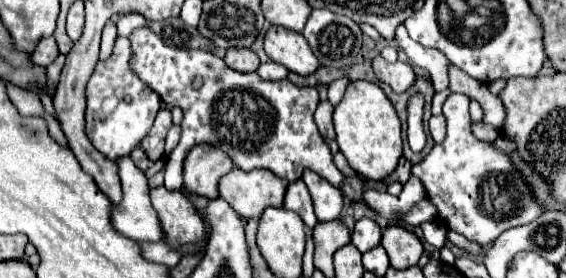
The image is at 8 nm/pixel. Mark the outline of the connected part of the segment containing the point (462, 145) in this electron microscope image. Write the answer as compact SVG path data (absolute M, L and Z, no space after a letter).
M449 96L447 102L443 104L443 114L447 118L447 136L441 144L437 144L423 162L415 164L411 174L417 176L425 190L427 190L427 198L431 200L431 204L437 208L437 218L451 230L463 234L469 240L475 240L479 244L491 244L503 230L503 222L511 224L529 224L533 220L537 220L537 216L541 216L545 210L543 206L537 202L533 190L529 188L529 184L525 182L525 178L521 176L521 172L513 166L511 158L497 150L493 142L483 142L477 140L471 132L471 118L469 118L469 98L467 96Z

